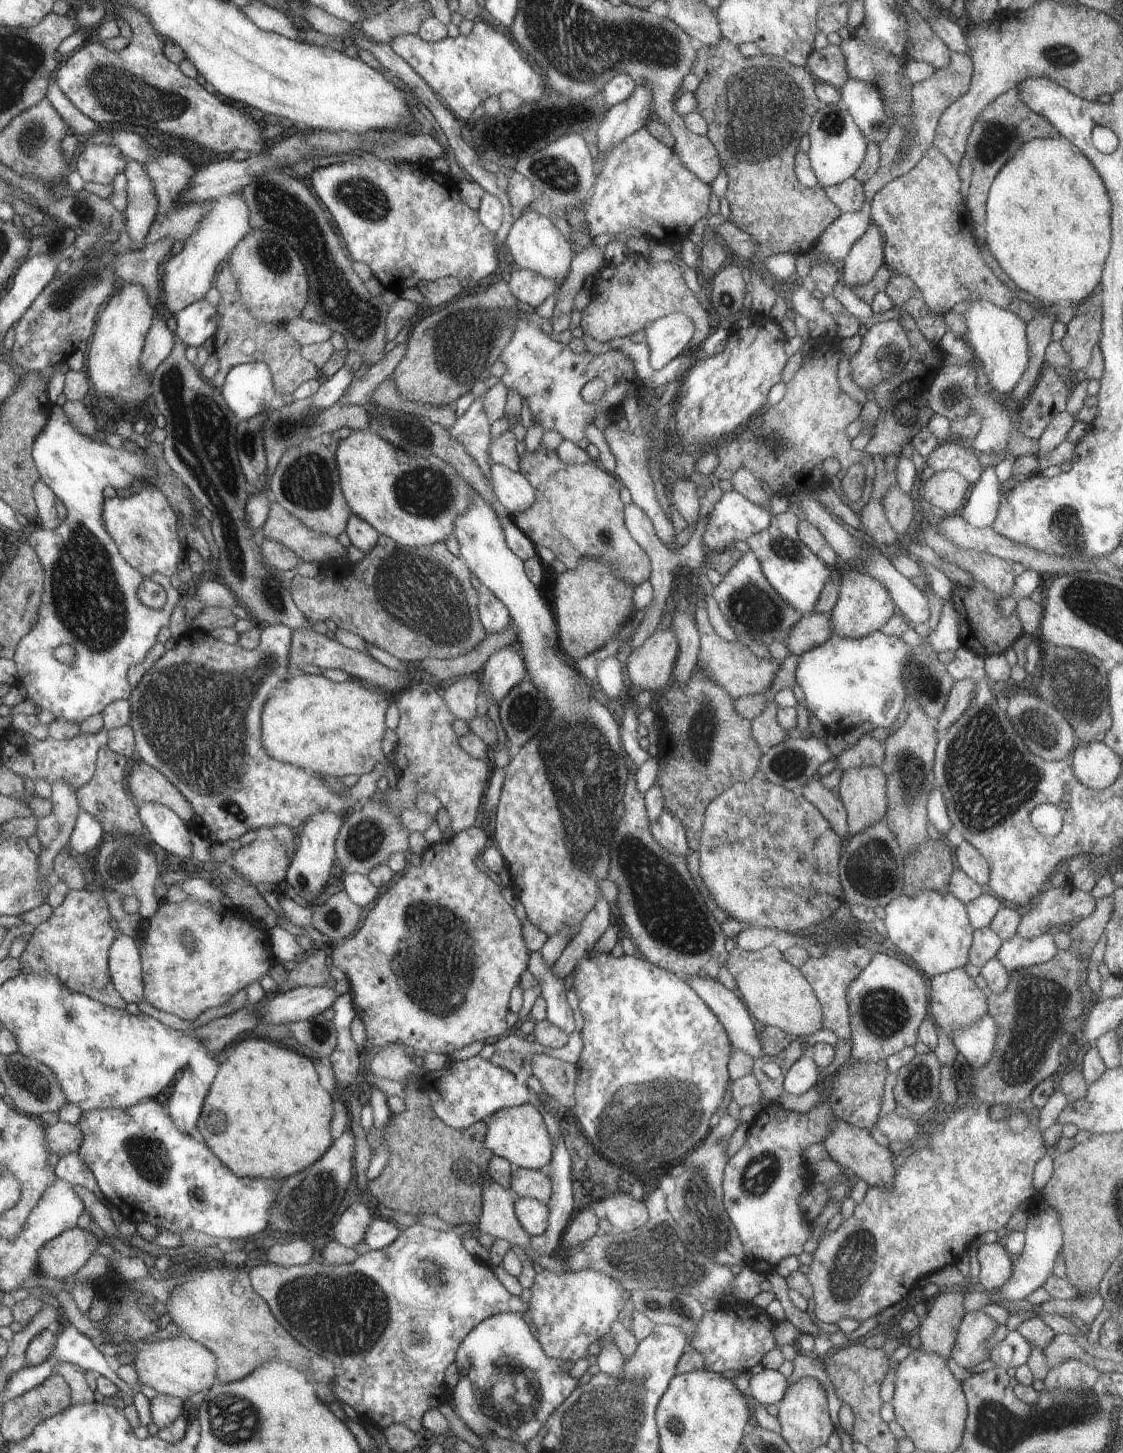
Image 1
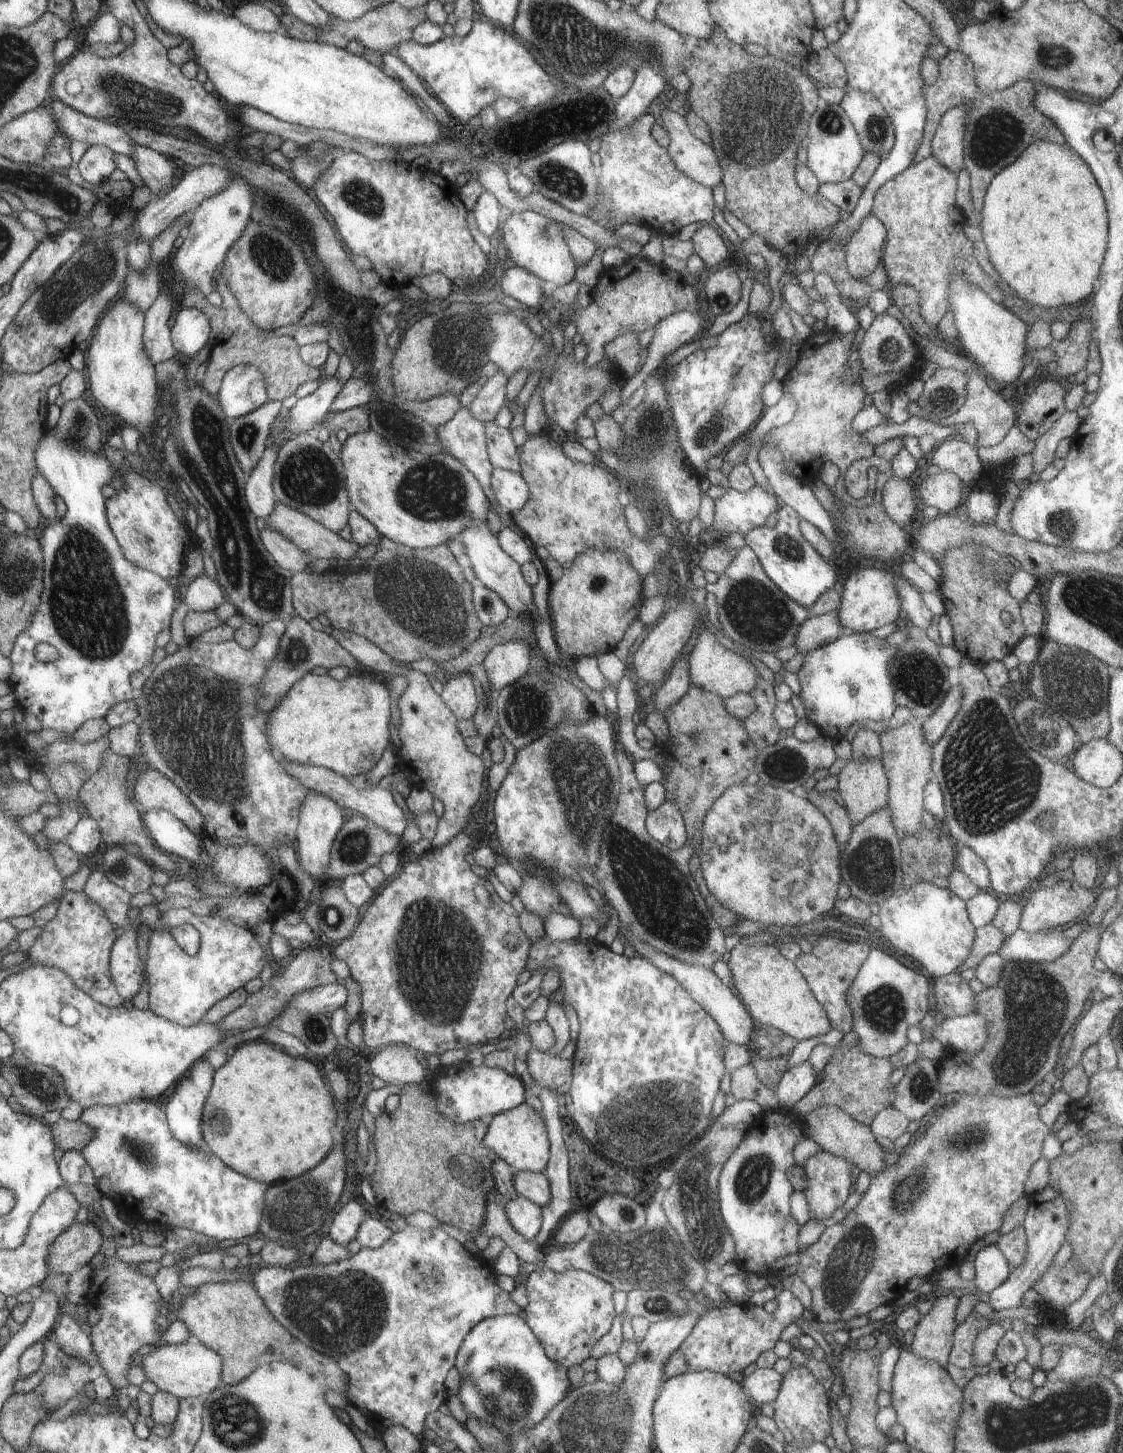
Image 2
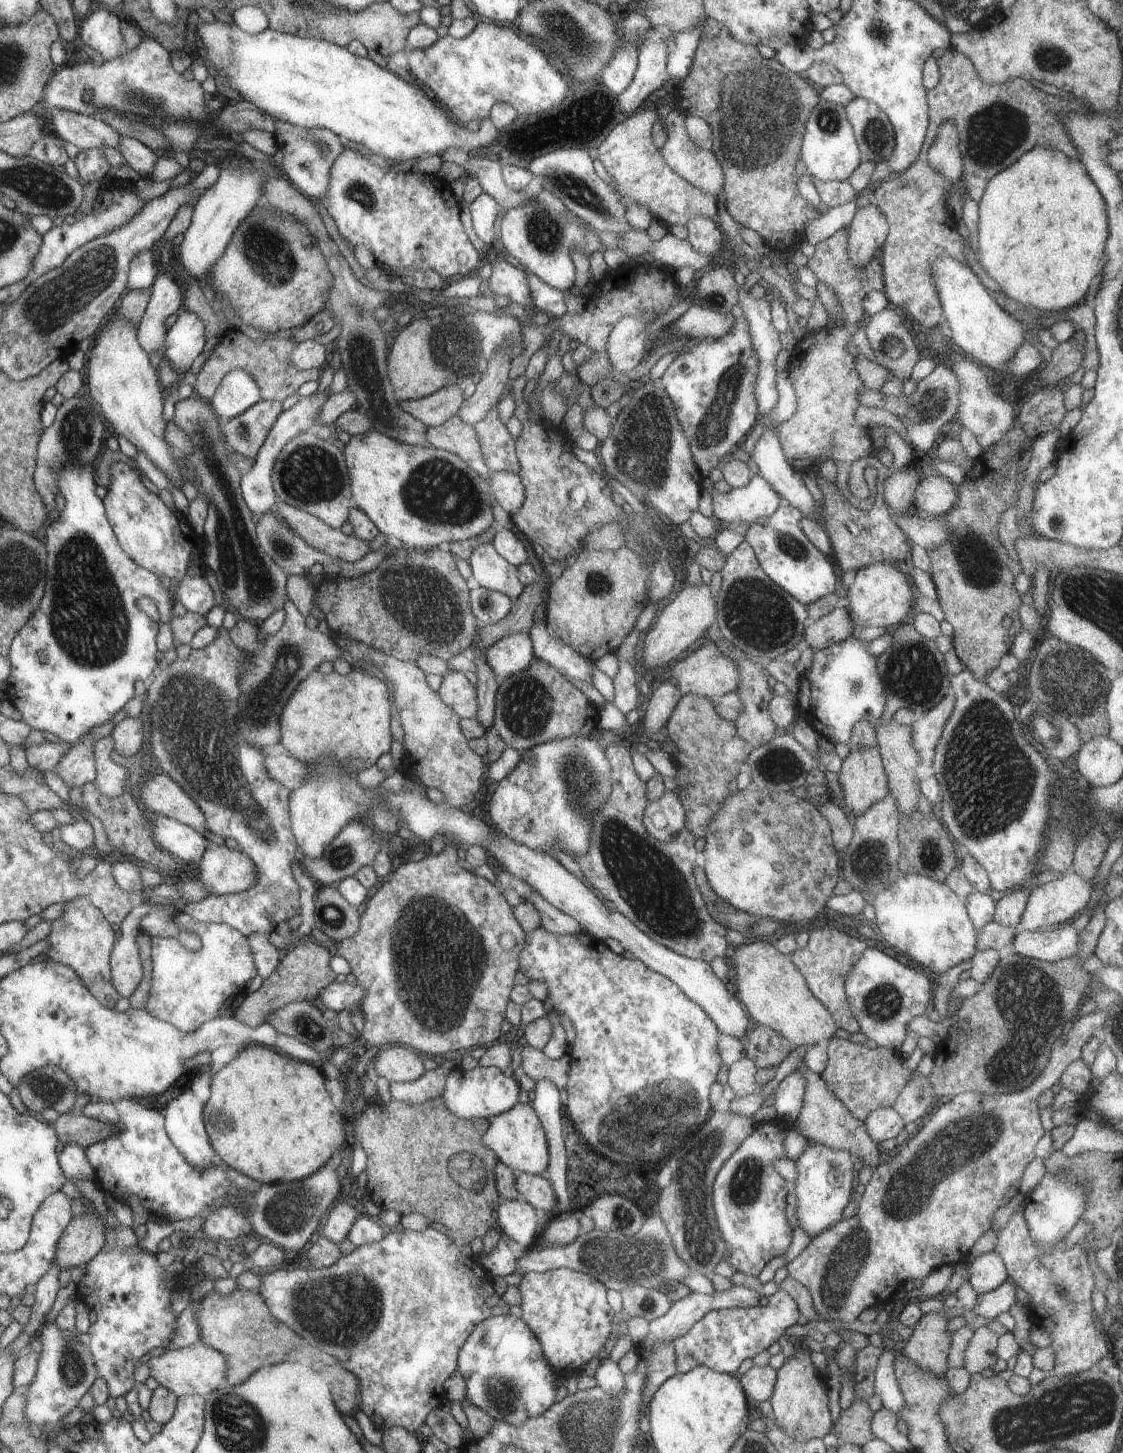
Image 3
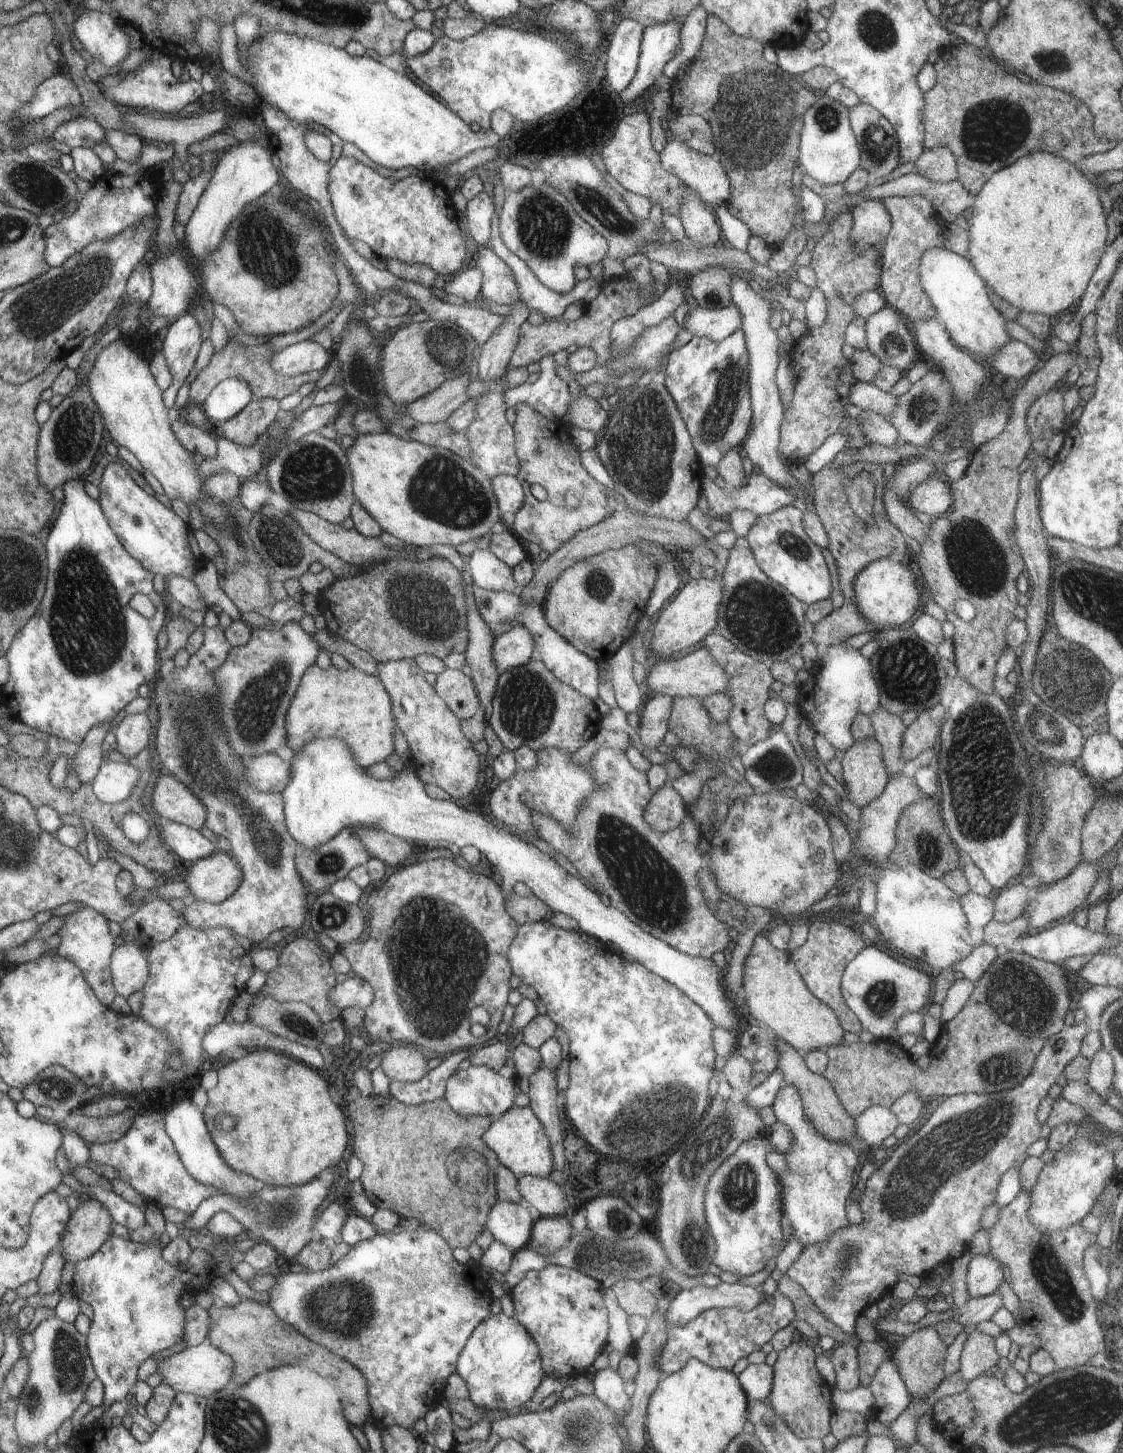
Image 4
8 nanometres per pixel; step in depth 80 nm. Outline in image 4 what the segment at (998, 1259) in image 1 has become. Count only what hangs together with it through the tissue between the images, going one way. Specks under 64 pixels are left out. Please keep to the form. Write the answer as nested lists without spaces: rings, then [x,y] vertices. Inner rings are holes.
[[[991,1254],[972,1256],[967,1270],[970,1298],[992,1294],[1003,1282],[1002,1265]]]

